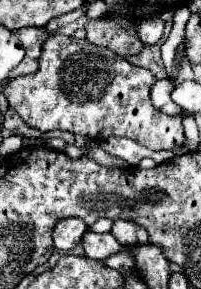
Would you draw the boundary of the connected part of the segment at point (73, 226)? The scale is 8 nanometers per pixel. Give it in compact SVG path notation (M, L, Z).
M63 219L55 225L53 229L53 241L55 249L59 251L69 251L81 243L83 233L87 231L87 223L81 219Z

